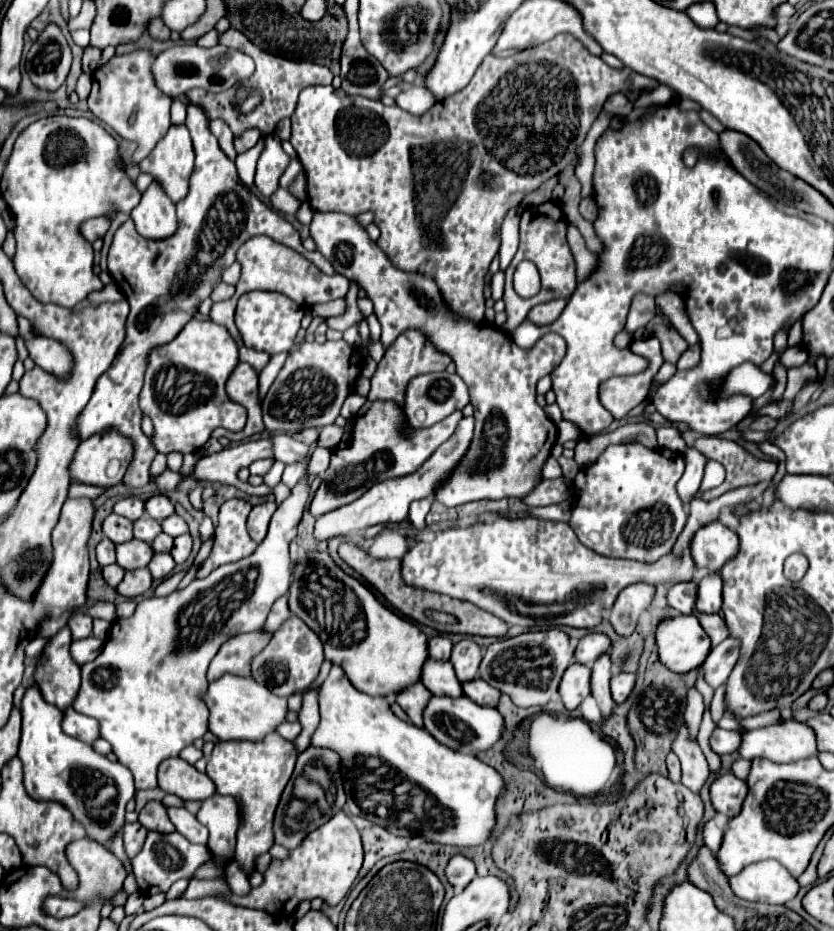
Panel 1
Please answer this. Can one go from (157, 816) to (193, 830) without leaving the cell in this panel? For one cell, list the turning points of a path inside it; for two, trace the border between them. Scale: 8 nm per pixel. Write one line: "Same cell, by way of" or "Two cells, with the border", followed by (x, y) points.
Two cells, with the border (167, 807), (168, 816), (169, 819), (172, 821), (172, 824), (174, 824), (175, 826), (175, 831)

